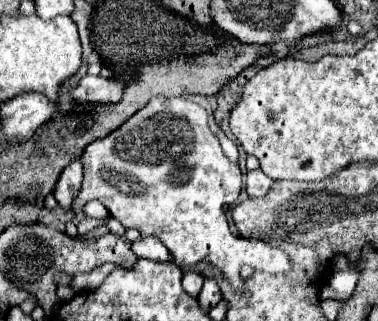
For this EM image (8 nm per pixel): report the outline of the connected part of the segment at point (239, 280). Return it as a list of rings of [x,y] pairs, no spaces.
[[[184,96],[152,98],[144,110],[138,110],[118,130],[102,140],[92,142],[92,152],[82,154],[82,164],[82,190],[72,204],[72,210],[76,214],[84,210],[86,202],[100,200],[108,208],[110,216],[114,216],[124,228],[136,228],[142,236],[158,236],[172,252],[178,266],[192,266],[208,256],[208,262],[218,268],[222,278],[228,280],[228,284],[232,284],[236,290],[244,290],[244,278],[240,276],[240,268],[244,264],[252,266],[254,270],[266,270],[270,274],[290,272],[292,264],[284,252],[260,240],[248,242],[246,238],[234,236],[230,232],[224,206],[236,202],[242,188],[242,172],[238,164],[232,164],[224,156],[218,138],[210,130],[208,112],[200,104],[190,102]]]

